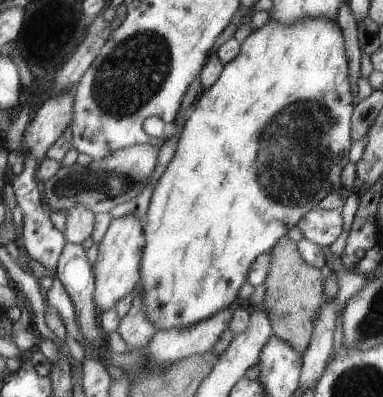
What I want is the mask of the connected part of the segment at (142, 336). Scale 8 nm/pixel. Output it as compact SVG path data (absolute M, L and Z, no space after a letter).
M141 284L133 289L133 299L128 312L120 318L115 332L128 345L129 351L144 347L151 336L158 331L157 328L145 317L141 301Z

